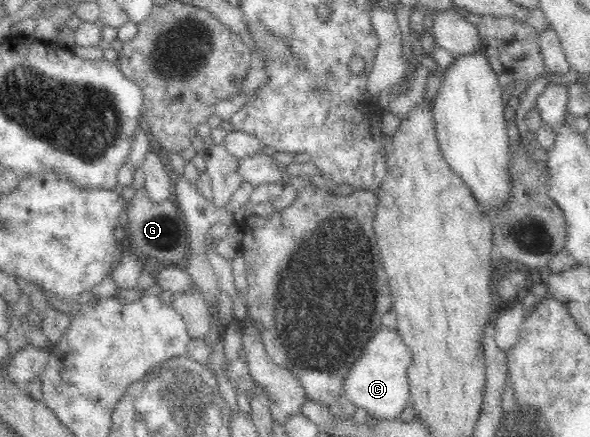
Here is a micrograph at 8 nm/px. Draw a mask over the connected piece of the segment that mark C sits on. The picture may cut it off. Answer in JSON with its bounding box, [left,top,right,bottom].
[342,327,411,421]

